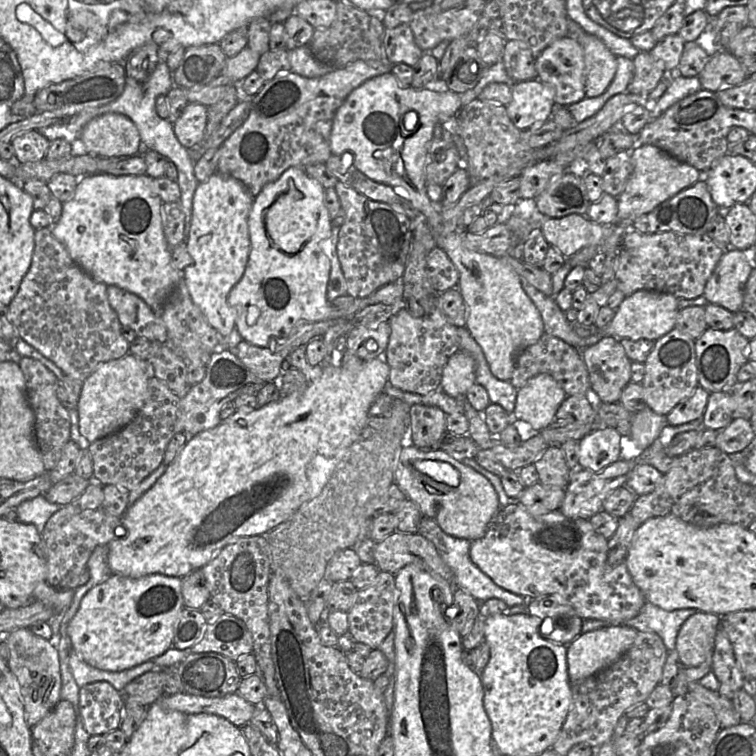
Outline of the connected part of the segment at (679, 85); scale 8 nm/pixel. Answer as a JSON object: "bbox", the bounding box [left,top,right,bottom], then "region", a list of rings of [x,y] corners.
{"bbox":[649,73,702,122],"region":[[[676,73],[664,94],[655,103],[650,104],[649,122],[659,118],[678,101],[701,89],[702,86],[697,76],[684,77]]]}

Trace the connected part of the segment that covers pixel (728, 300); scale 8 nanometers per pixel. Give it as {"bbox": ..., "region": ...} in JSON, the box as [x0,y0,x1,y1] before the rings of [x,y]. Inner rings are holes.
{"bbox":[703,249,754,313],"region":[[[725,249],[709,277],[703,296],[732,313],[743,310],[743,290],[754,263],[748,252]]]}

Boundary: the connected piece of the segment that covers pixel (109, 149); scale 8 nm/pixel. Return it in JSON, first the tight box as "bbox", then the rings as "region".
{"bbox":[73,113,142,158],"region":[[[107,113],[90,120],[82,129],[79,147],[73,147],[73,154],[91,154],[103,158],[125,158],[140,154],[142,142],[134,123],[126,116]]]}

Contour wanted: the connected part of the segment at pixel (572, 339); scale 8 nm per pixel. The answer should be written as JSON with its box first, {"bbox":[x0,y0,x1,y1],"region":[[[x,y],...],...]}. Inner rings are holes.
{"bbox":[520,277,602,350],"region":[[[520,277],[520,281],[525,293],[533,301],[541,315],[544,333],[557,337],[578,350],[594,345],[602,338],[596,335],[579,337],[572,330],[565,313],[556,304],[554,297],[546,296],[532,286],[524,277]]]}

